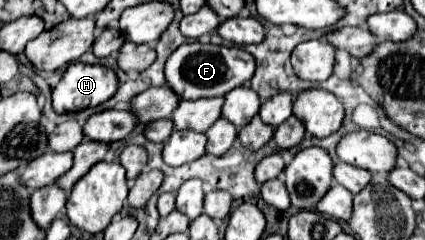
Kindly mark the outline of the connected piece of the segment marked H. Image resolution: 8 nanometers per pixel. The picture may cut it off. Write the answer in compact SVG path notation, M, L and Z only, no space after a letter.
M71 63L53 89L53 109L57 113L75 113L97 107L117 93L117 83L115 71L105 65Z

